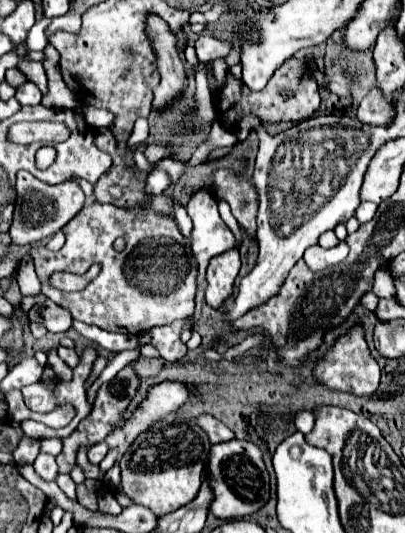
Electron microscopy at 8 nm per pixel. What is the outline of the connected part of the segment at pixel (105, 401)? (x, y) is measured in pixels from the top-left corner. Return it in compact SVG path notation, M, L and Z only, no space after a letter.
M124 367L124 369L122 369L112 381L104 383L104 385L98 389L98 397L96 397L96 401L94 401L94 407L92 407L90 415L88 415L86 419L80 421L78 429L76 429L70 437L62 439L62 453L56 457L59 474L69 474L70 471L74 469L76 453L78 453L80 449L84 449L84 447L92 447L92 445L104 441L106 435L112 431L112 427L122 425L122 421L124 421L122 409L128 407L128 403L130 403L130 399L134 397L136 389L138 389L138 377L134 375L134 371L132 371L130 367Z

